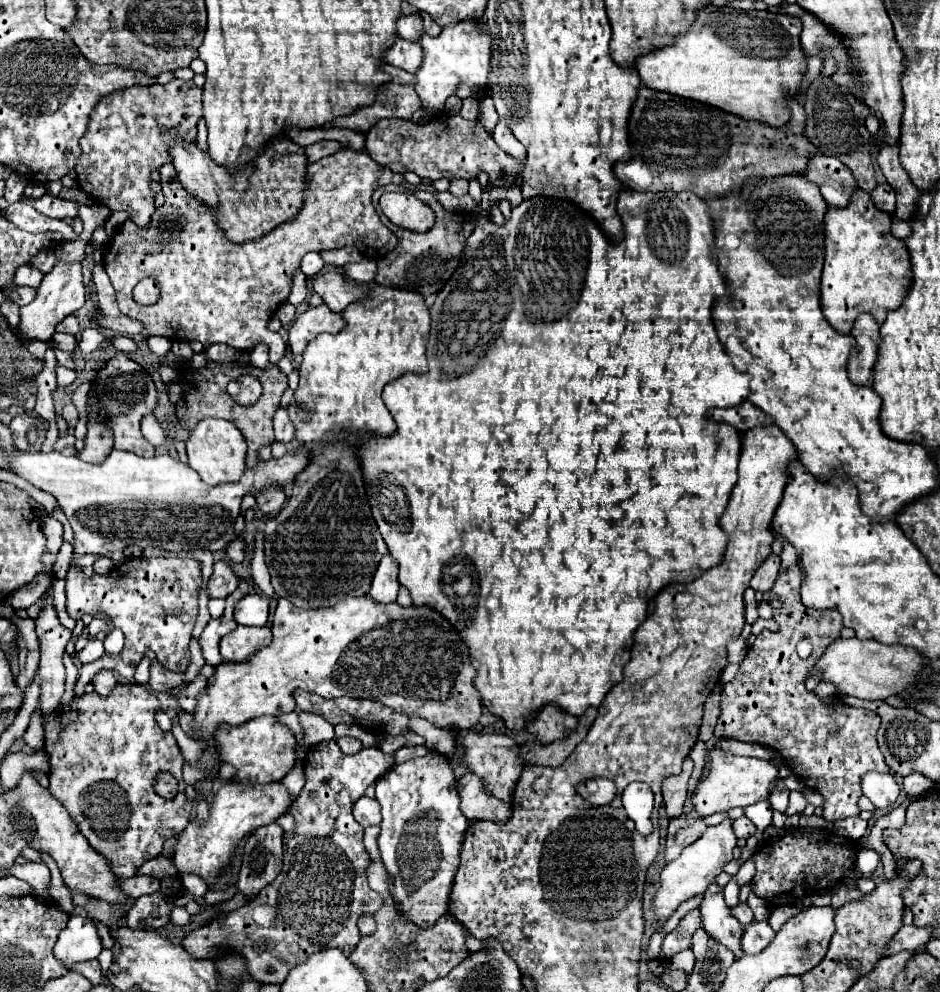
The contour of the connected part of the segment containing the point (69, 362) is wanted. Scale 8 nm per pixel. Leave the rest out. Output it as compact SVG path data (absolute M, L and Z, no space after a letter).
M51 340L47 342L48 347L52 348L55 352L58 364L66 367L68 369L74 370L75 369L75 364L72 359L71 353L68 352L63 352L62 350L59 350Z

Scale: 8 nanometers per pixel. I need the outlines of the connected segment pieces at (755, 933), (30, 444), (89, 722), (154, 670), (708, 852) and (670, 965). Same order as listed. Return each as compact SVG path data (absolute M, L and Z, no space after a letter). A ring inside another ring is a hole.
M753 922L745 926L741 946L745 954L759 954L763 952L771 940L775 938L775 930L769 926L769 922Z
M33 414L15 416L9 424L15 440L15 448L21 452L39 452L45 442L45 420Z
M121 684L111 690L107 698L97 692L73 698L69 704L59 704L45 722L45 754L49 756L49 792L61 800L79 832L101 852L119 878L133 878L137 870L151 858L159 856L163 842L179 834L191 814L191 800L185 796L187 784L181 776L183 754L171 732L163 732L155 722L159 700L139 684ZM157 772L171 772L179 780L179 794L173 800L161 798L153 792Z
M151 660L151 678L149 678L149 688L153 692L167 692L171 688L175 688L177 684L181 684L183 674L181 672L169 672L165 668L161 668L161 664L157 660Z
M725 818L721 824L707 828L705 834L691 846L687 846L677 860L669 862L661 872L661 888L655 894L657 920L667 920L681 902L689 900L695 894L701 894L721 874L723 866L733 860L735 846L737 846L737 836L733 834L733 820Z
M683 950L683 952L675 954L671 960L666 961L665 968L667 968L667 970L683 968L685 972L691 972L691 970L693 970L693 952L691 952L691 950Z

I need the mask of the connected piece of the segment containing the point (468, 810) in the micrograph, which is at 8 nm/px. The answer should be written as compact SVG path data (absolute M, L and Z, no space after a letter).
M471 772L459 778L457 792L461 796L461 812L467 816L467 820L493 820L501 824L511 818L511 804L491 800L491 796L483 792L479 778L471 776Z

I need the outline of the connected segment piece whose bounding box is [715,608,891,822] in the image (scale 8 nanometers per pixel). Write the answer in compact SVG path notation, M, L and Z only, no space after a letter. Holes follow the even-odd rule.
M773 608L773 618L779 624L779 632L763 630L757 636L737 676L721 692L721 716L715 726L715 738L733 738L777 750L793 774L825 798L825 820L835 822L855 816L859 814L857 800L863 796L863 774L891 772L875 738L881 720L871 710L847 706L837 696L819 698L805 688L809 670L829 644L839 638L843 628L841 614L835 610L823 610L821 614L811 608ZM803 638L813 644L813 654L807 660L801 660L795 652L797 642Z

